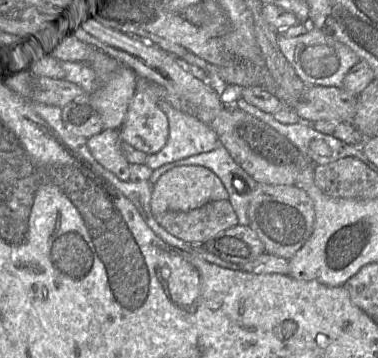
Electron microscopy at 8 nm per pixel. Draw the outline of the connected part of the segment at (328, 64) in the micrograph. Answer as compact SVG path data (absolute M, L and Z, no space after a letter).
M312 24L309 31L294 37L277 34L277 44L286 60L307 86L341 87L345 75L359 60L347 45Z

